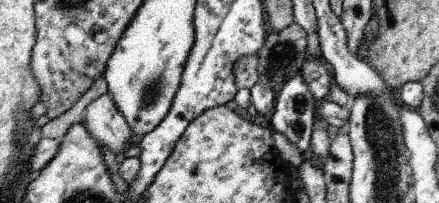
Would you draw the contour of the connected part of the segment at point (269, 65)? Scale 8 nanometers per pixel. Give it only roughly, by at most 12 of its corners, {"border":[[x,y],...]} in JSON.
{"border":[[293,22],[266,36],[258,83],[276,93],[300,72],[307,31]]}

